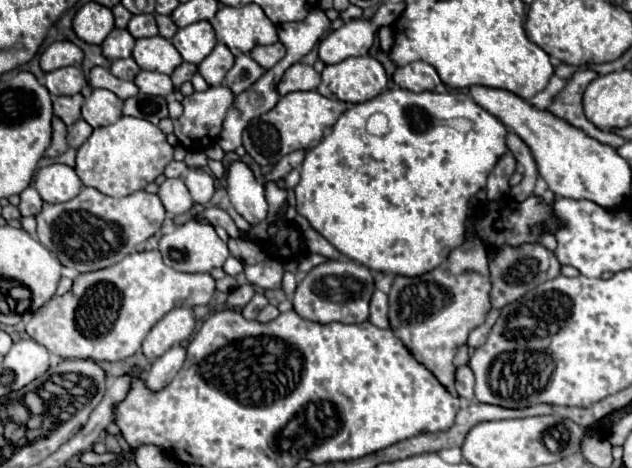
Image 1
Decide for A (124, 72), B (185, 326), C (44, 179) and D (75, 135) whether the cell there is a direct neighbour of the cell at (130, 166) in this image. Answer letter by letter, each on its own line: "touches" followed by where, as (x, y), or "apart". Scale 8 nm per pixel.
A: apart
B: apart
C: touches (78, 176)
D: touches (86, 139)

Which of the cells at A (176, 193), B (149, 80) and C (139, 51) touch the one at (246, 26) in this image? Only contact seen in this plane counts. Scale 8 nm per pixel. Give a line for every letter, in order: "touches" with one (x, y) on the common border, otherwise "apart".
A: apart
B: apart
C: apart

